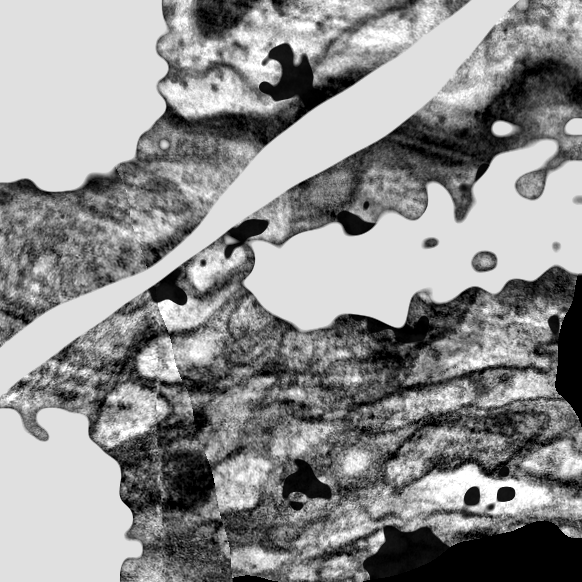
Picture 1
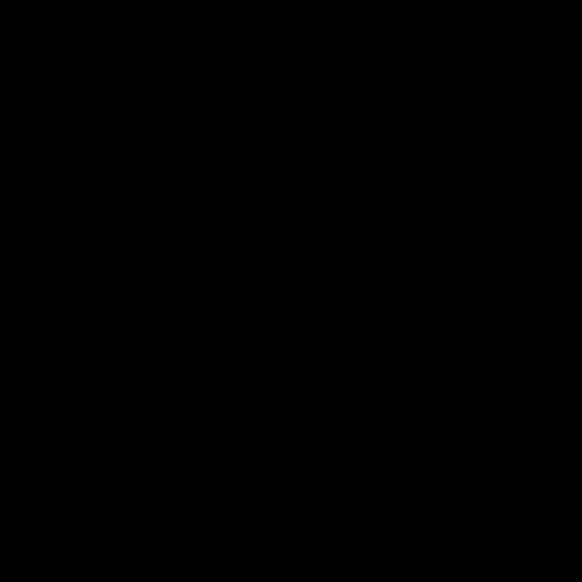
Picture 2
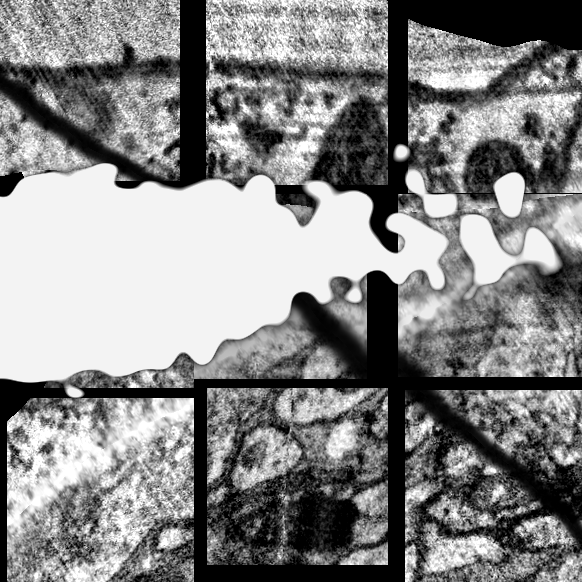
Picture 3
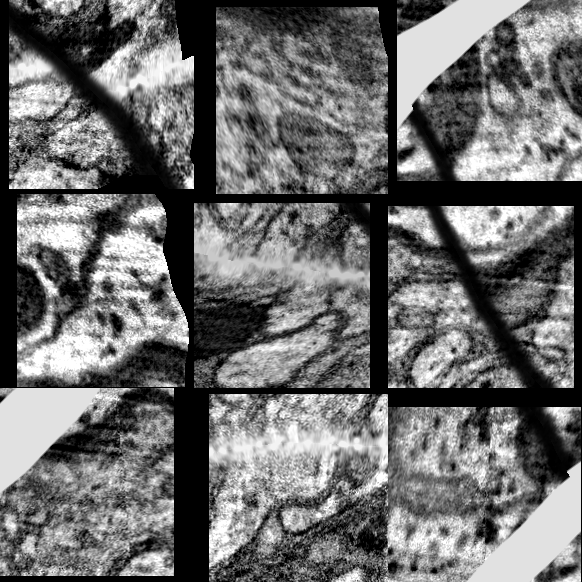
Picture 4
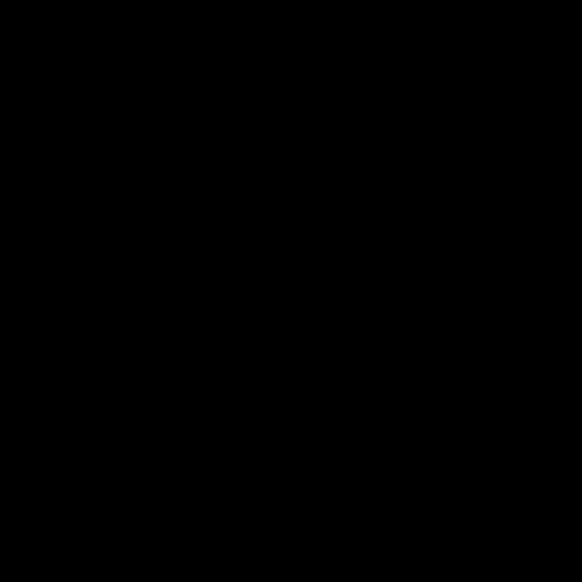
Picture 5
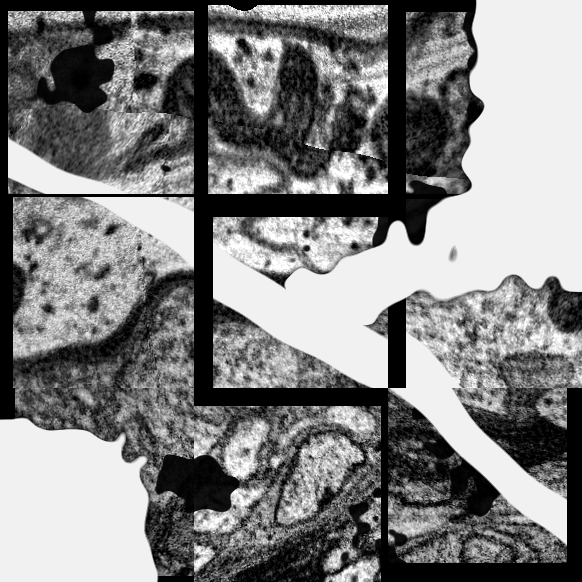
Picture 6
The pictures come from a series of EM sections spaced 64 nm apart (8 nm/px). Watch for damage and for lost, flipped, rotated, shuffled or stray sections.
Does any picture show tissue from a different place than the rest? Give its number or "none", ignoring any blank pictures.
none

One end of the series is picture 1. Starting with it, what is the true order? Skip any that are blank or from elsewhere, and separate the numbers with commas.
1, 3, 4, 6

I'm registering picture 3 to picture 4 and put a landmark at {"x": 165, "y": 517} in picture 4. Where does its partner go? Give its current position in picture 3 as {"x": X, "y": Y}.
{"x": 288, "y": 351}

